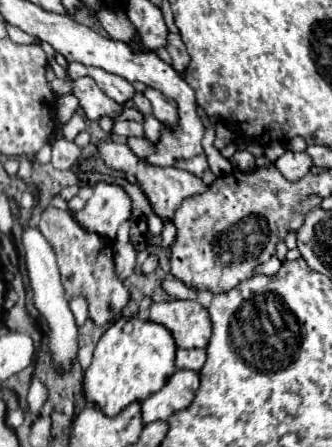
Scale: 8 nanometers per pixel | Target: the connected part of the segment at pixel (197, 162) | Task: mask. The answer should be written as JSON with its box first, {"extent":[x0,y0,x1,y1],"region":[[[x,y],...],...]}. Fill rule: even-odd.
{"extent":[175,154,207,176],"region":[[[197,154],[197,156],[189,158],[189,160],[177,160],[175,166],[183,168],[183,170],[189,170],[195,176],[201,176],[207,170],[207,156],[205,154]]]}

